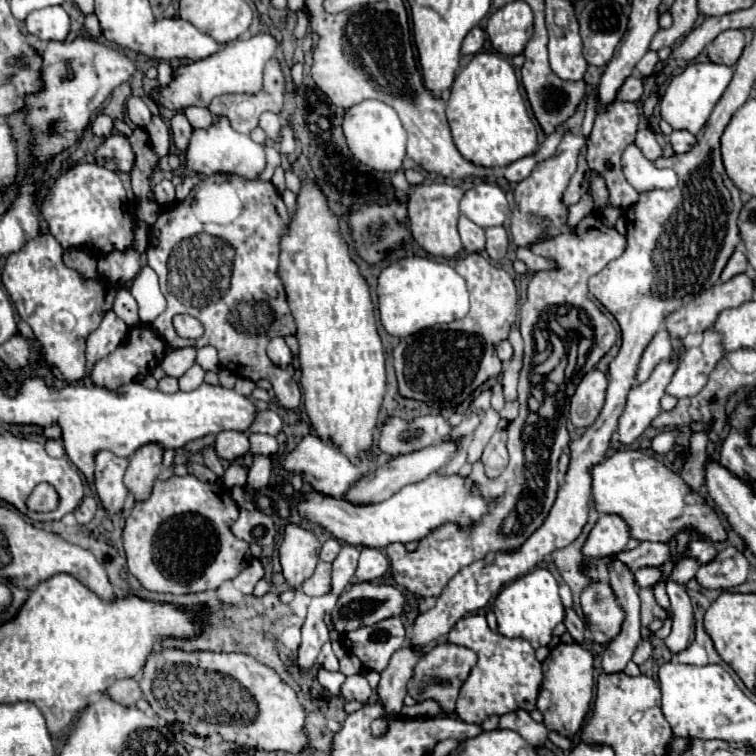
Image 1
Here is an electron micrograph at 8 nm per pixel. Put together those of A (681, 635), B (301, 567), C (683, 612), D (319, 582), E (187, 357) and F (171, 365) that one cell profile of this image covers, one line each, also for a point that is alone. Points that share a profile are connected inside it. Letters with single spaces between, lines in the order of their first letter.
A C
B
D
E F

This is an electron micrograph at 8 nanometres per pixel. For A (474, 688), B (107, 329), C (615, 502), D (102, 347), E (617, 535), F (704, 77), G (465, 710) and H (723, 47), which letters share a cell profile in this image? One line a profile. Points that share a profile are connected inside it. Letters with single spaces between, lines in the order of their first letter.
A G
B D
C
E
F
H

